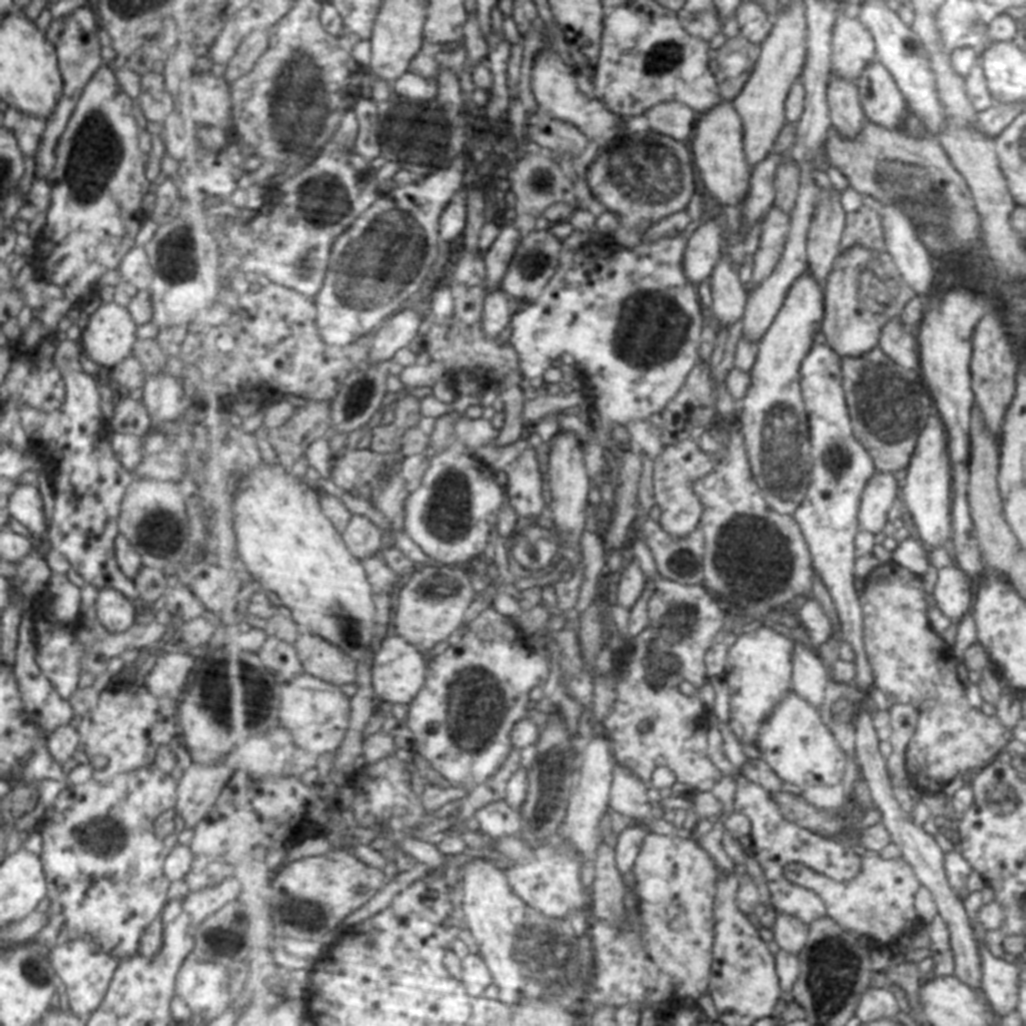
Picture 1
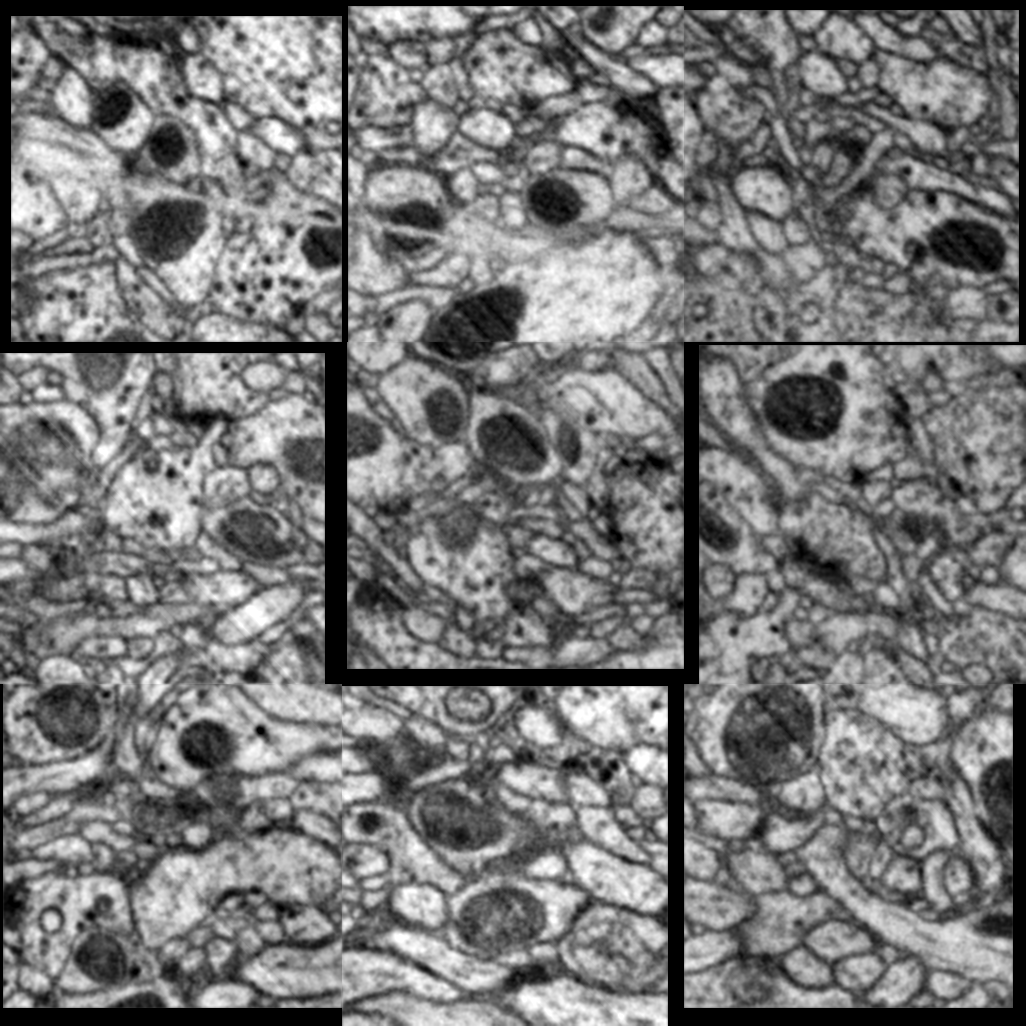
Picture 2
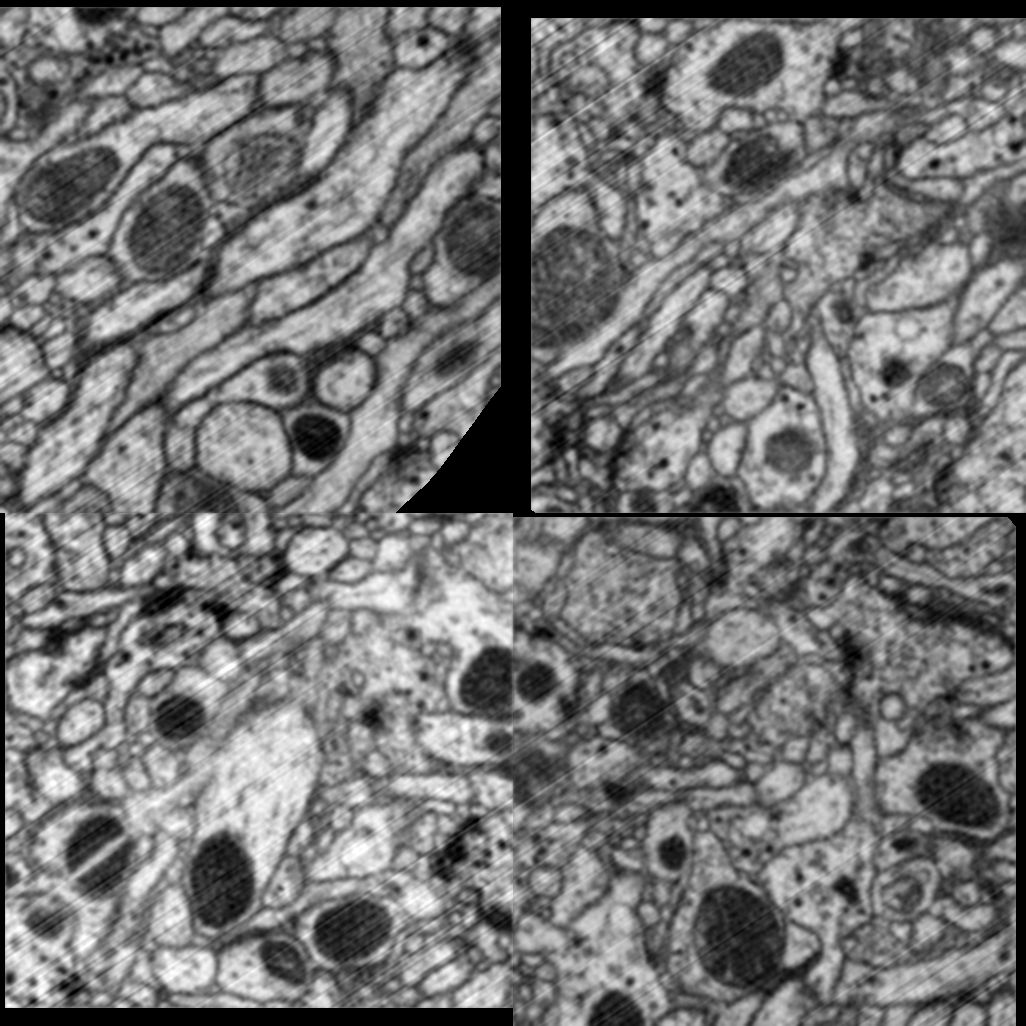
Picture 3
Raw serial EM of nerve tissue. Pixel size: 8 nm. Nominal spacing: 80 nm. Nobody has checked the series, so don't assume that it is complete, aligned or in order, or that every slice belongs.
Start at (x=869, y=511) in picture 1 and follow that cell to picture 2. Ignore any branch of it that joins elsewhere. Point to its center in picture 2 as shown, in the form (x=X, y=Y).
(x=420, y=905)

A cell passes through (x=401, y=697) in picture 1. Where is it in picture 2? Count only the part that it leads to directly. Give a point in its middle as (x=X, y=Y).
(x=366, y=342)

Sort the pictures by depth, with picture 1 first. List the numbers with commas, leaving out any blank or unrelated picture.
1, 3, 2

